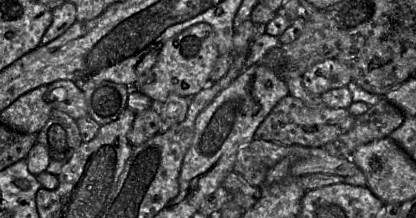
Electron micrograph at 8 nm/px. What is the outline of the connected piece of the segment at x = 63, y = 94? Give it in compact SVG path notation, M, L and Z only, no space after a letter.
M59 80L47 85L45 100L52 109L63 111L74 120L88 114L83 91L70 80Z

